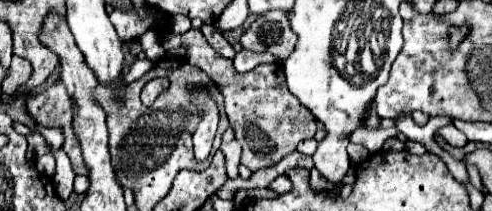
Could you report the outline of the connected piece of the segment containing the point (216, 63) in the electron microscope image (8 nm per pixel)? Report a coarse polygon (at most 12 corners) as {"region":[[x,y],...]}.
{"region":[[199,29],[167,33],[225,95],[251,171],[279,163],[317,121],[287,89],[281,63],[249,73]]}

